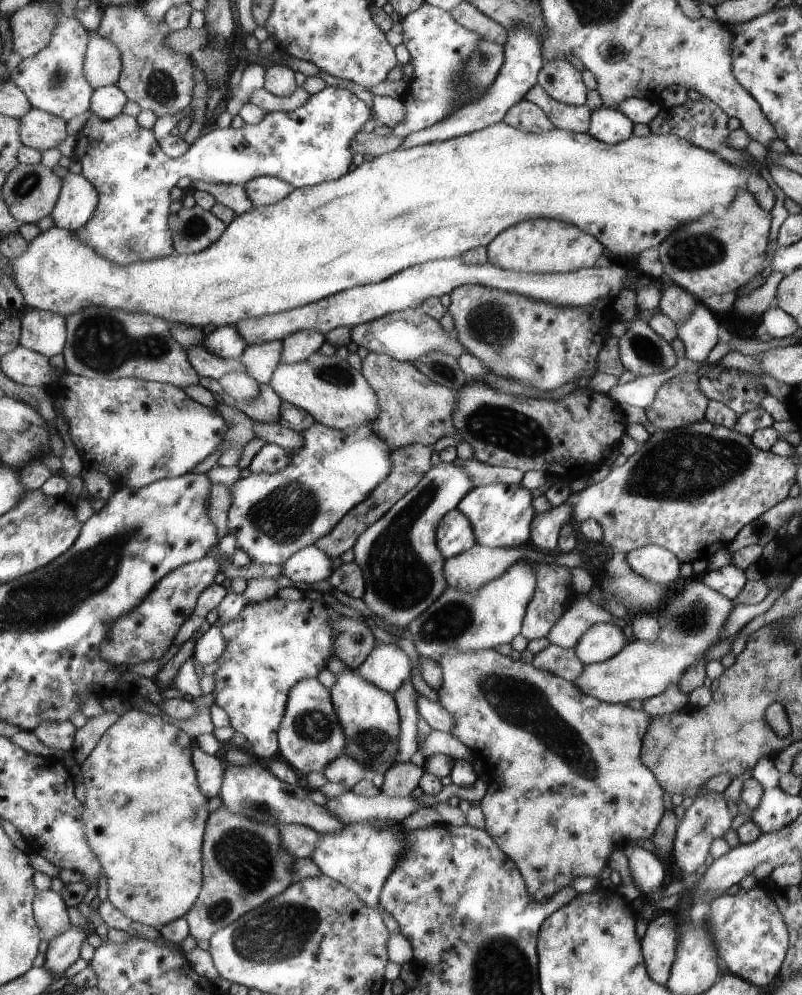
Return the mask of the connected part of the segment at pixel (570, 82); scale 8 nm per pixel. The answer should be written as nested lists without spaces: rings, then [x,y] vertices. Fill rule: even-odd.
[[[555,59],[543,63],[536,76],[536,84],[553,100],[566,105],[581,106],[587,100],[588,92],[581,82],[581,74],[569,61]]]

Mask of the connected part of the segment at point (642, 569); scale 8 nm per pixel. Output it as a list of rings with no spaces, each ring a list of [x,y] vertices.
[[[645,545],[625,553],[629,568],[657,584],[665,585],[678,580],[679,559],[670,550]]]

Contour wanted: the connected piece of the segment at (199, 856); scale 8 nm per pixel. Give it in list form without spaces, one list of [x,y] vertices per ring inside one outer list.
[[[137,709],[127,711],[116,722],[99,741],[91,756],[81,766],[83,772],[83,783],[87,793],[84,802],[85,832],[90,846],[93,846],[93,854],[99,859],[103,872],[107,877],[108,899],[126,917],[135,922],[153,926],[160,930],[171,921],[185,917],[186,914],[196,905],[204,885],[204,858],[202,848],[204,845],[204,834],[210,817],[207,802],[209,797],[201,790],[200,778],[194,762],[194,740],[193,736],[187,734],[181,727],[178,727],[172,720],[167,719],[163,714],[149,714]]]

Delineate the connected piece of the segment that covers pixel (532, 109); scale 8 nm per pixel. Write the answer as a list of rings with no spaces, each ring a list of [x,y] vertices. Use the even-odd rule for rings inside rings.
[[[523,99],[506,112],[501,121],[517,130],[533,134],[541,134],[554,128],[538,106]]]

